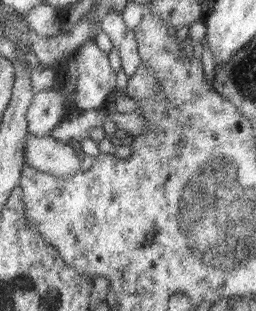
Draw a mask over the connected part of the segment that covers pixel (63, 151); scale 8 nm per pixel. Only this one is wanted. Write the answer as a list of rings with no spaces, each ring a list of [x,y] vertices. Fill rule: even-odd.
[[[28,132],[26,140],[26,163],[40,171],[56,175],[68,180],[76,172],[80,172],[82,158],[76,149],[54,136],[36,136]]]

